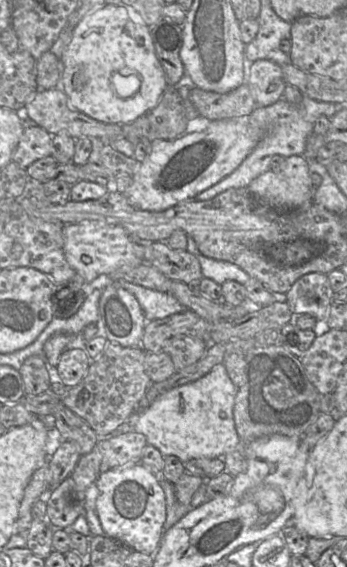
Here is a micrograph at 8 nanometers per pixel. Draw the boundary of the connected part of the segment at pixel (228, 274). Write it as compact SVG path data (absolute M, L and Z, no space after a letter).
M190 236L186 237L186 240L187 251L197 257L204 278L212 279L220 285L225 281L233 280L244 286L249 279L254 279L236 264L203 256Z

